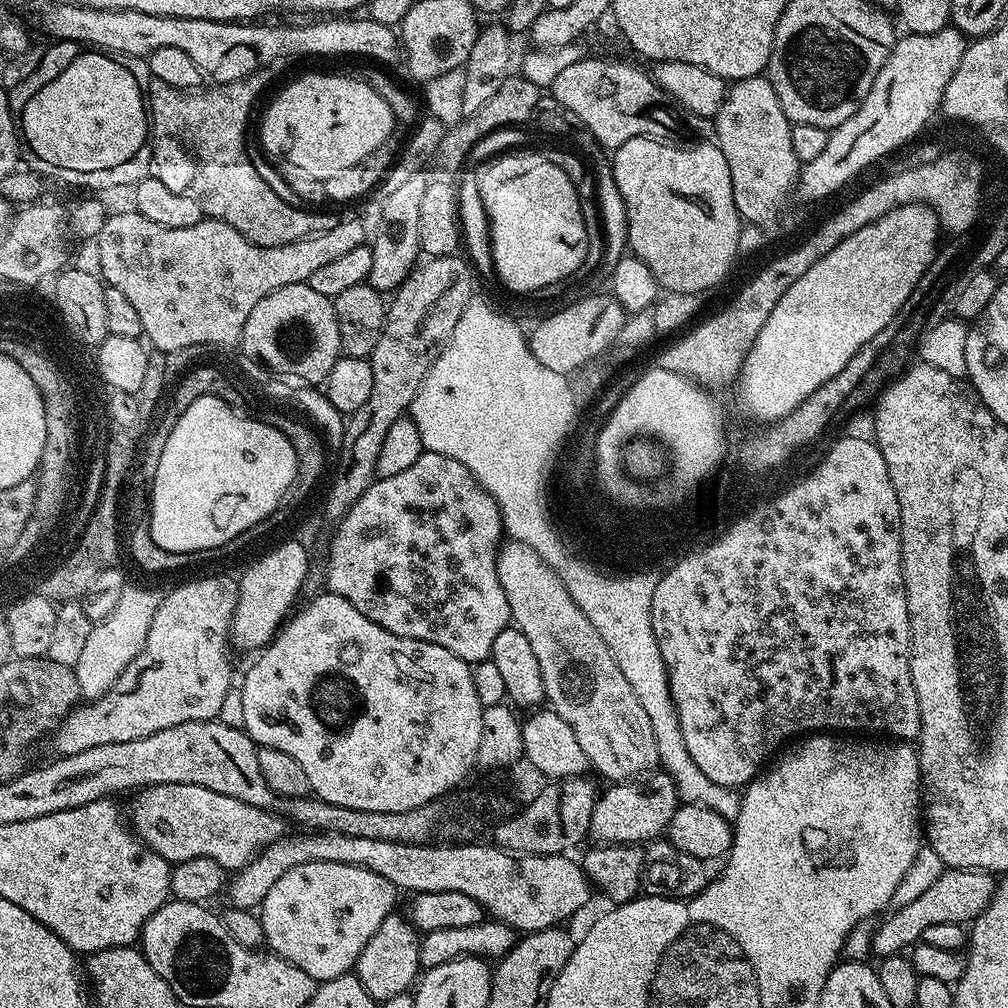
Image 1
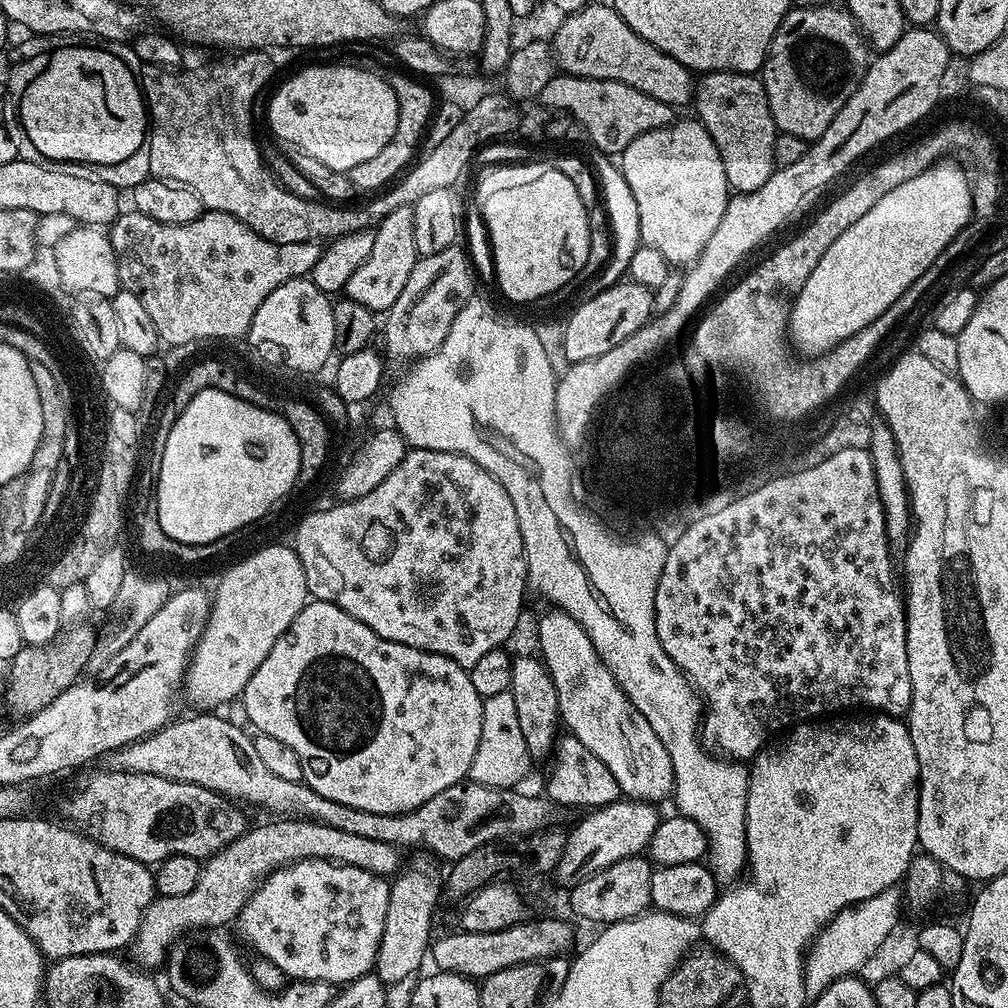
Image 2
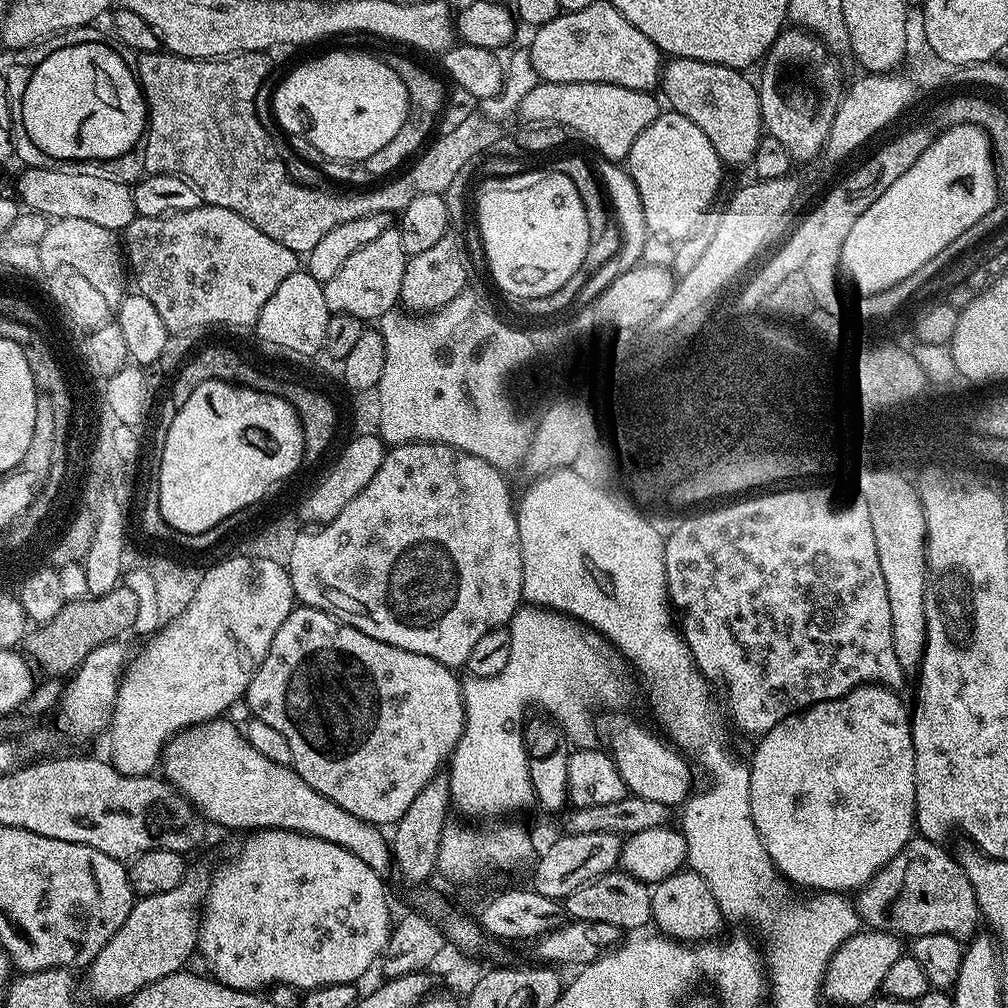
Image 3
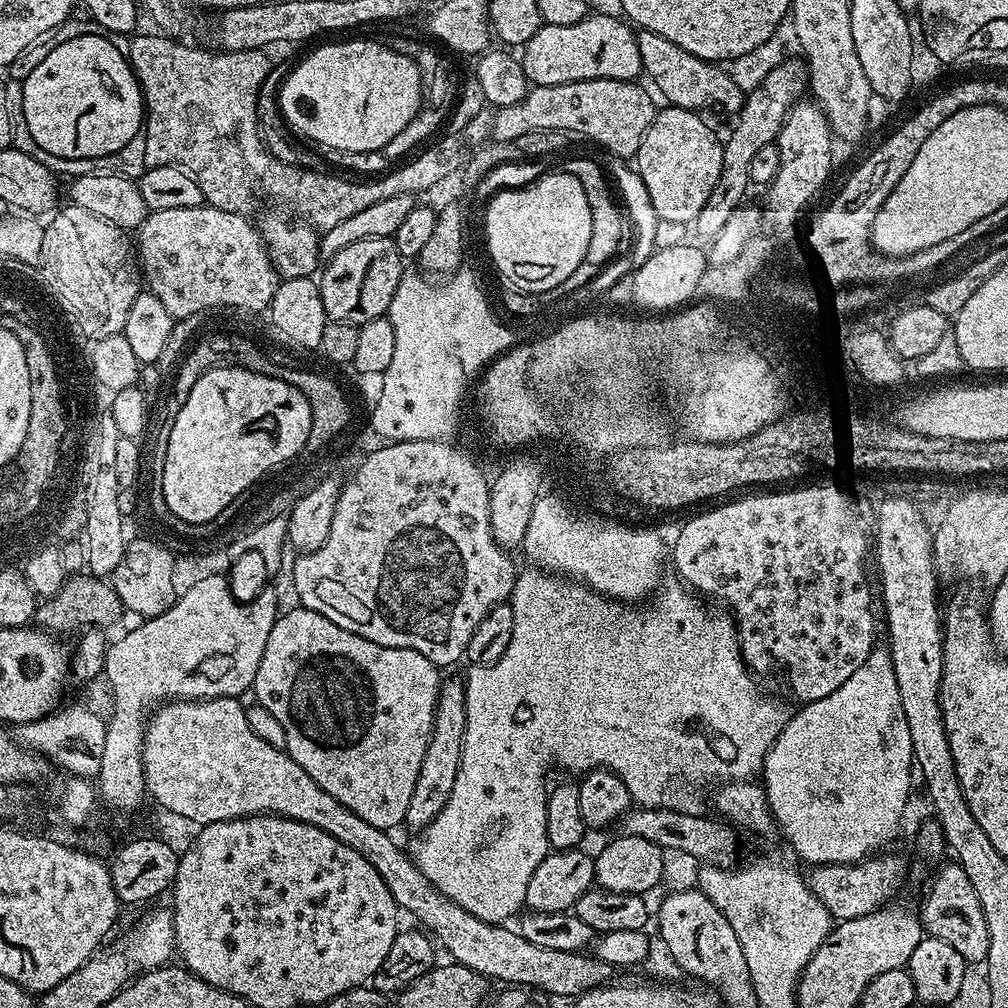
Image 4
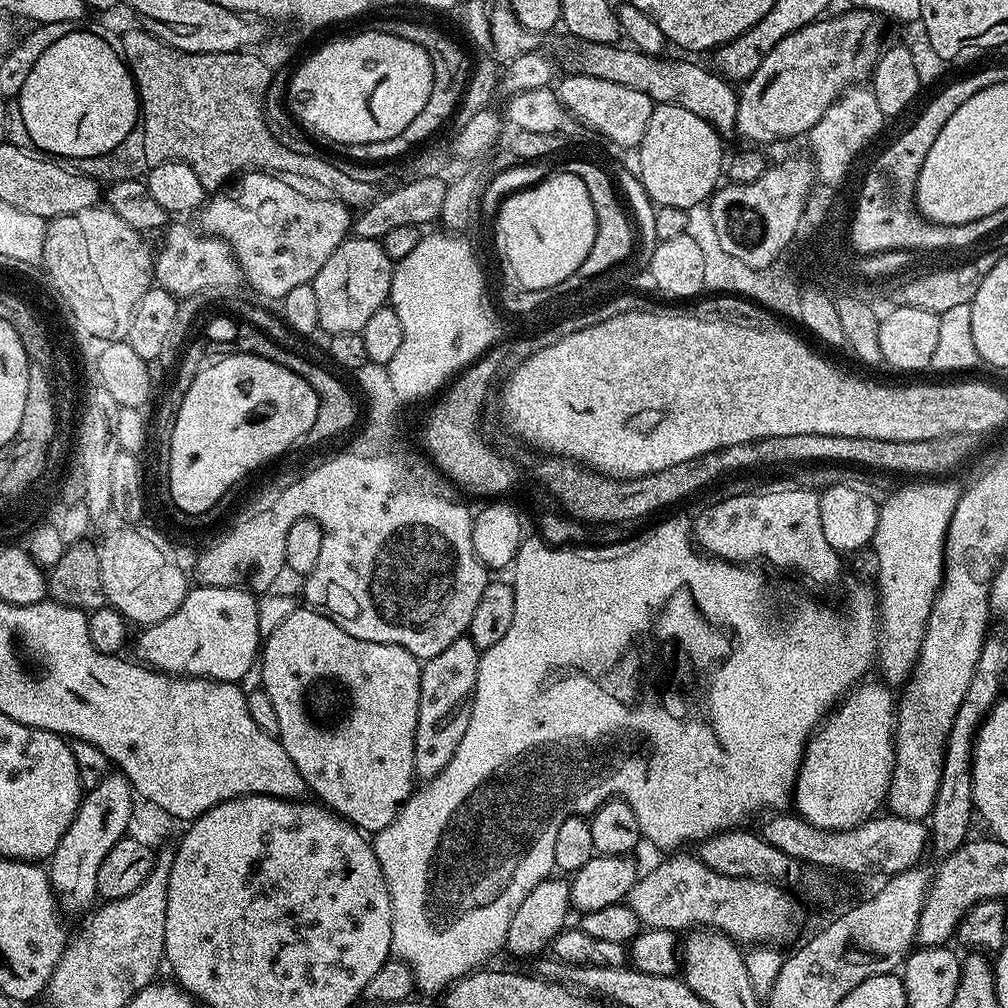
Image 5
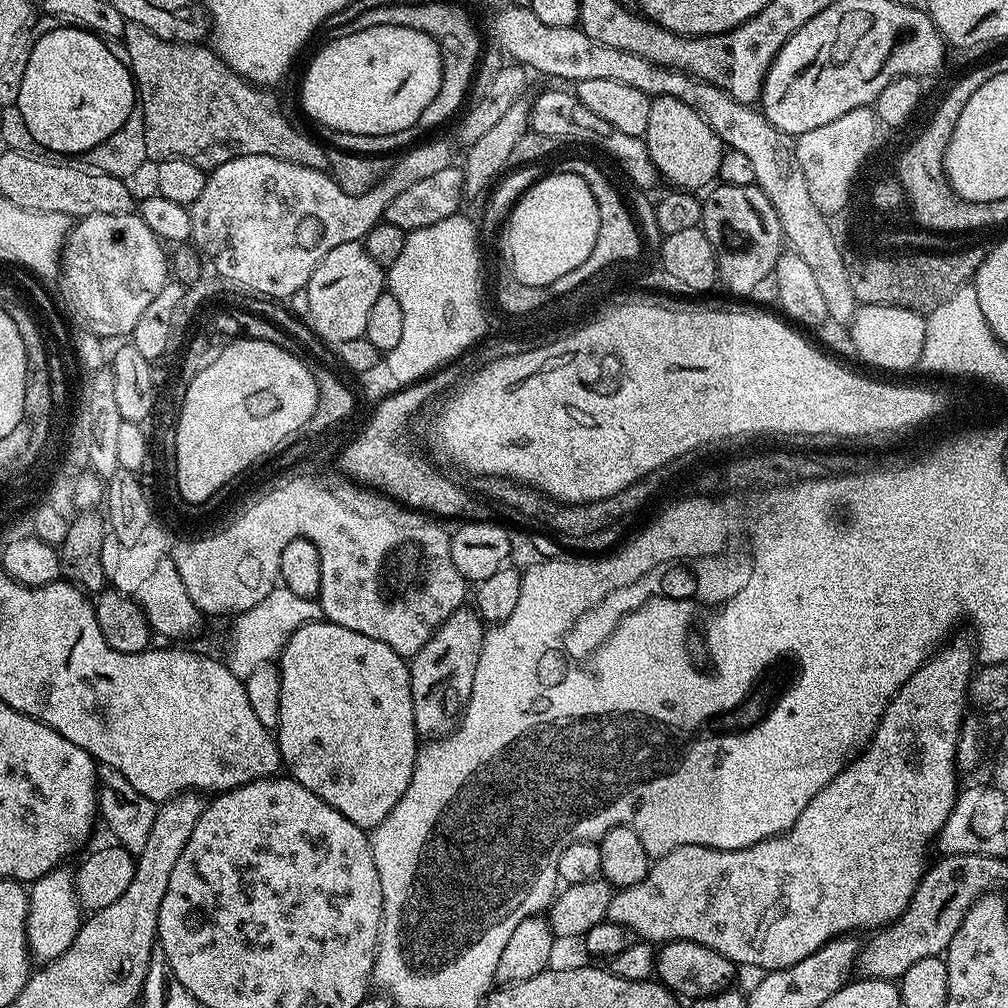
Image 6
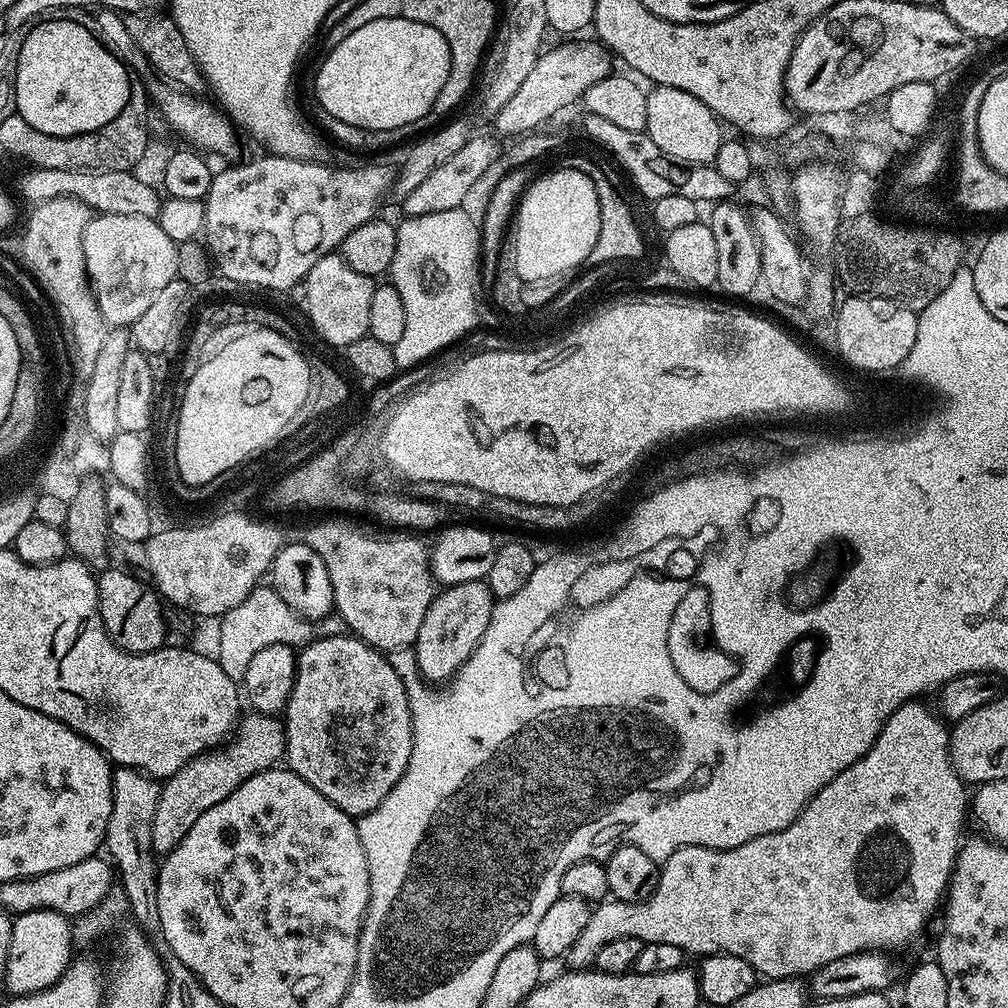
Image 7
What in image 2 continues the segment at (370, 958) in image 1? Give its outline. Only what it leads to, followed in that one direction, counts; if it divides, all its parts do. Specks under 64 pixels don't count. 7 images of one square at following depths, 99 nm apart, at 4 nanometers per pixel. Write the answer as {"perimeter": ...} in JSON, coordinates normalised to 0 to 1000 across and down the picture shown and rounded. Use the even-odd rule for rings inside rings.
{"perimeter":[[[421,843],[414,844],[412,848],[409,861],[402,860],[388,874],[385,883],[387,895],[371,961],[372,967],[385,978],[399,975],[404,968],[409,968],[416,962],[417,955],[426,947],[427,934],[431,929],[429,908],[432,907],[433,896],[437,893],[437,883],[438,887],[438,877],[438,874],[437,877],[433,874],[432,867],[428,865],[430,850]]]}

